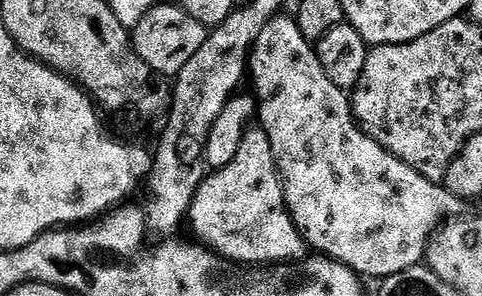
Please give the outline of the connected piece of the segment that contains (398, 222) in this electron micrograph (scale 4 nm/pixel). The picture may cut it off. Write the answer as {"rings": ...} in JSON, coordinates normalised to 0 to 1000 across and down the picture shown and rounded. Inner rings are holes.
{"rings":[[[575,54],[548,95],[517,179],[515,250],[519,264],[527,260],[529,307],[560,304],[560,321],[539,345],[539,432],[564,486],[577,595],[585,605],[585,659],[593,669],[593,713],[612,770],[627,787],[629,821],[651,841],[645,848],[714,889],[759,946],[799,946],[869,895],[894,791],[921,740],[944,720],[942,659],[923,625],[871,595],[863,568],[813,527],[813,514],[751,443],[734,409],[720,307],[680,270],[658,166],[645,132],[629,122],[608,57]]]}

